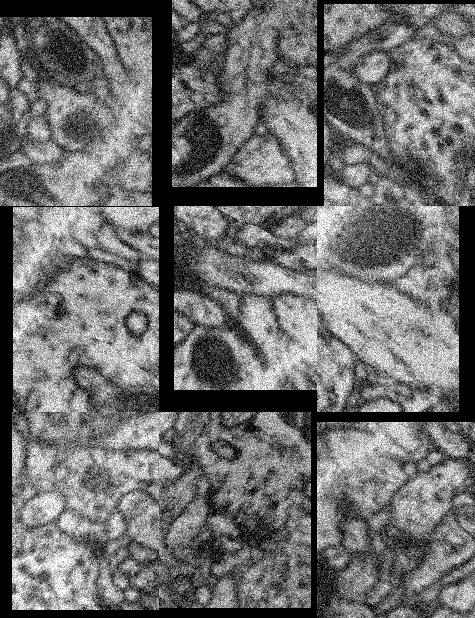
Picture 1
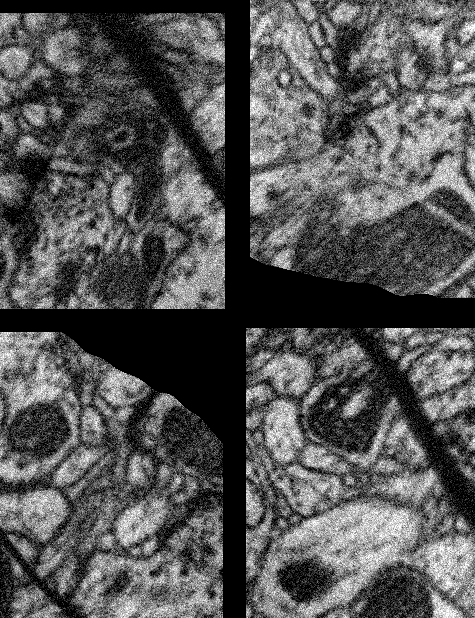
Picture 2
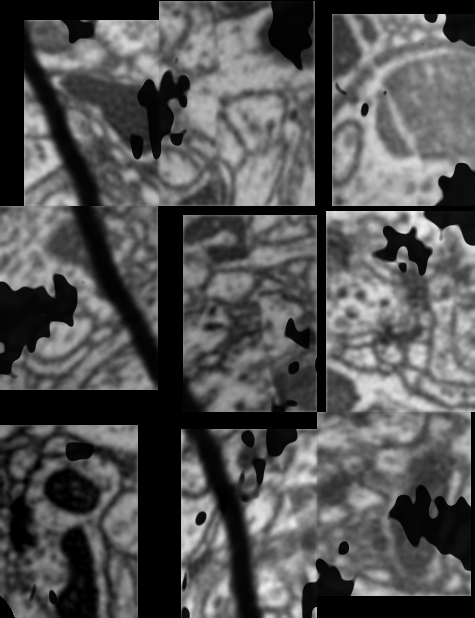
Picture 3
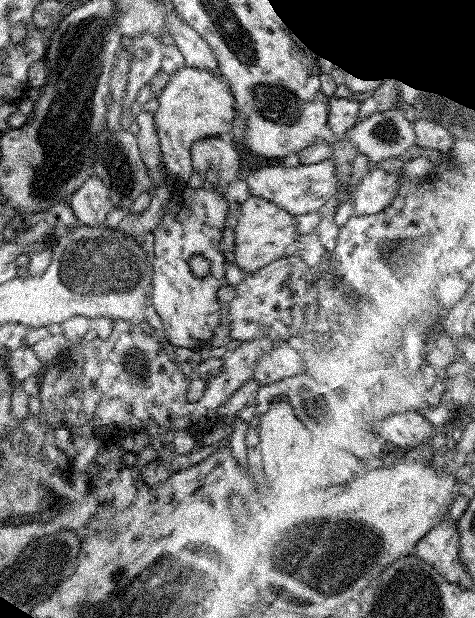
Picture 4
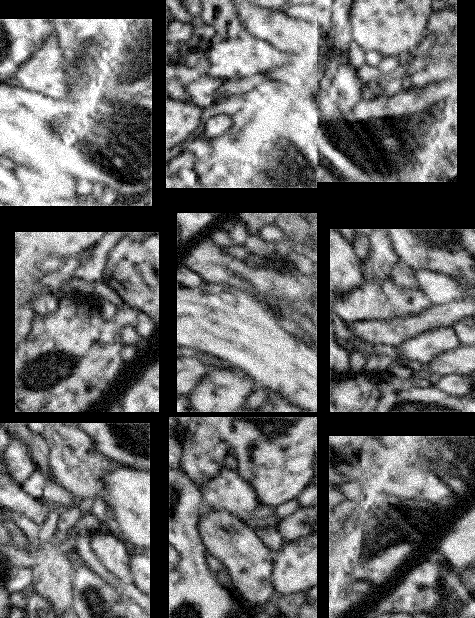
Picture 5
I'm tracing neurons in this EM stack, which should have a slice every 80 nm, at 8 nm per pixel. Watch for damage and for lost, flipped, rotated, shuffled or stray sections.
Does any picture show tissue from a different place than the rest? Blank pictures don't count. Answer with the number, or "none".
none

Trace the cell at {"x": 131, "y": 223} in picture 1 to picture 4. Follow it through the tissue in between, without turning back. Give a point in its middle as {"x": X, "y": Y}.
{"x": 285, "y": 443}

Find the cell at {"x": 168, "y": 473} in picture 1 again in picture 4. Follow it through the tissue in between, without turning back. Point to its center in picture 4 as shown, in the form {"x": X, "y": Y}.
{"x": 238, "y": 367}

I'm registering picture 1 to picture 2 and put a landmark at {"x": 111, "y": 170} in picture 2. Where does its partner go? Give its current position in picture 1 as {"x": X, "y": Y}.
{"x": 372, "y": 93}

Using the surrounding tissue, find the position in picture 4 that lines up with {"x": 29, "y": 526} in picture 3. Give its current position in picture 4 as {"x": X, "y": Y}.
{"x": 297, "y": 51}

